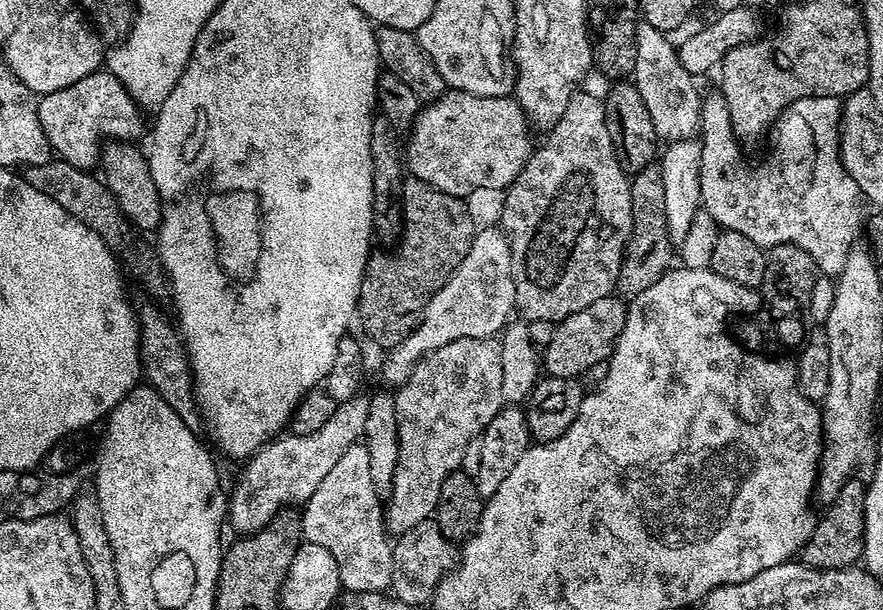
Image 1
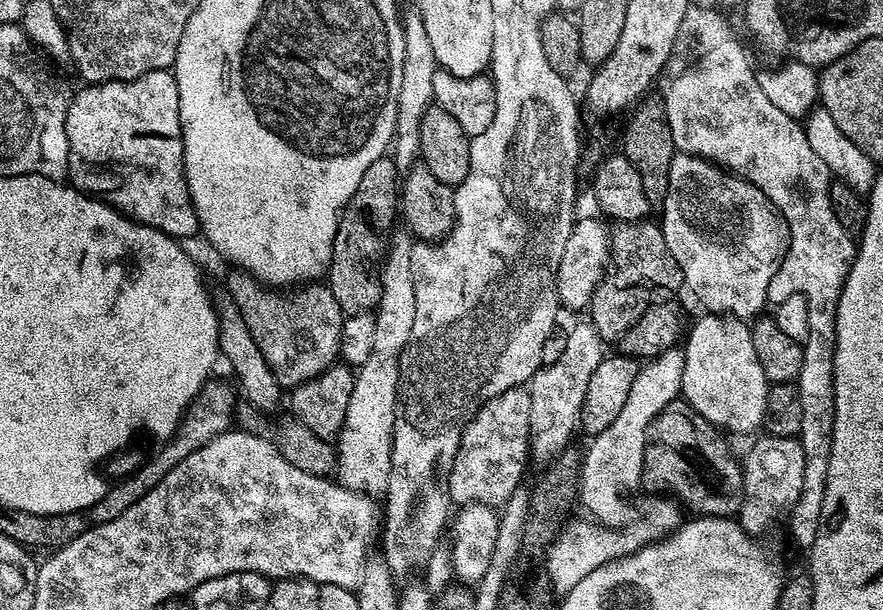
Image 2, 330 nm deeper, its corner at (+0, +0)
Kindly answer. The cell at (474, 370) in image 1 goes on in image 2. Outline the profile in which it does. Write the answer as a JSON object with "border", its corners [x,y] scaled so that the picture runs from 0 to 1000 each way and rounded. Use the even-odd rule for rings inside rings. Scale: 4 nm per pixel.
{"border":[[[597,634],[579,636],[547,662],[525,700],[512,769],[507,779],[507,810],[513,828],[552,826],[562,836],[584,800],[590,798],[593,764],[600,757],[600,646]]]}

